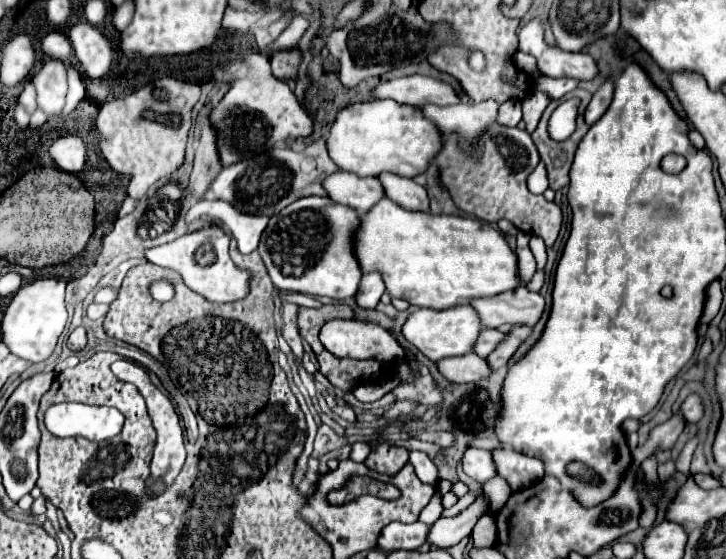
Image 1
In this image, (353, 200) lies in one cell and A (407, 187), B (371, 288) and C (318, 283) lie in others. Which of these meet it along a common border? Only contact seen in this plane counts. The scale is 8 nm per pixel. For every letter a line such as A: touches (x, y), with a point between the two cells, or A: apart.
A: touches (380, 185)
B: apart
C: touches (342, 204)

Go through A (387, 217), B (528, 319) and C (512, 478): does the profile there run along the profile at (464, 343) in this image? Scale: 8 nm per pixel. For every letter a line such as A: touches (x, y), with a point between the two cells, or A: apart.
A: touches (443, 309)
B: touches (476, 314)
C: apart

